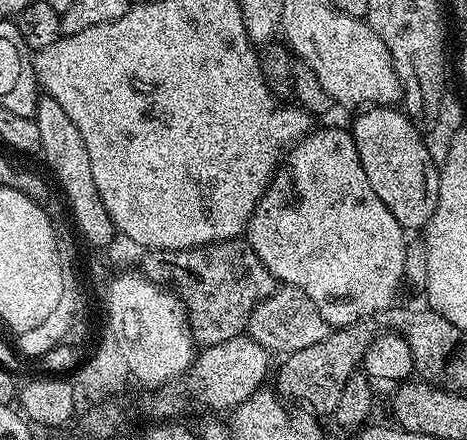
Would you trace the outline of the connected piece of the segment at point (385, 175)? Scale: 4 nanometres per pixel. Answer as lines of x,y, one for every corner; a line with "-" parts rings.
367,106
350,125
361,166
372,186
396,221
407,231
425,228
439,201
439,168
422,139
421,130
393,106

